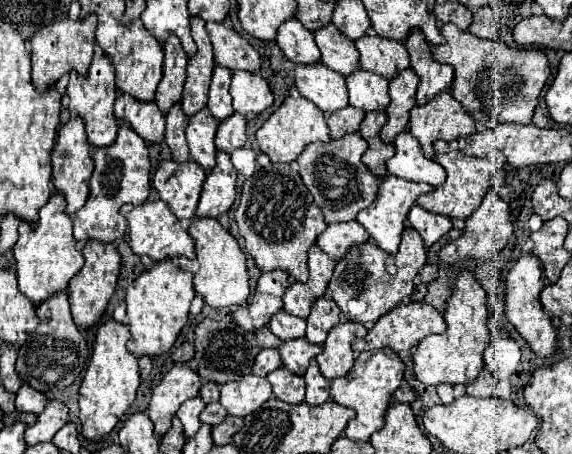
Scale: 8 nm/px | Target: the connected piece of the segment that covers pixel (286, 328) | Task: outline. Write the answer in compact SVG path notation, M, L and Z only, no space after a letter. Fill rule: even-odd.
M281 310L271 318L269 330L279 340L293 340L293 338L299 338L305 334L305 318L297 318L297 316Z

